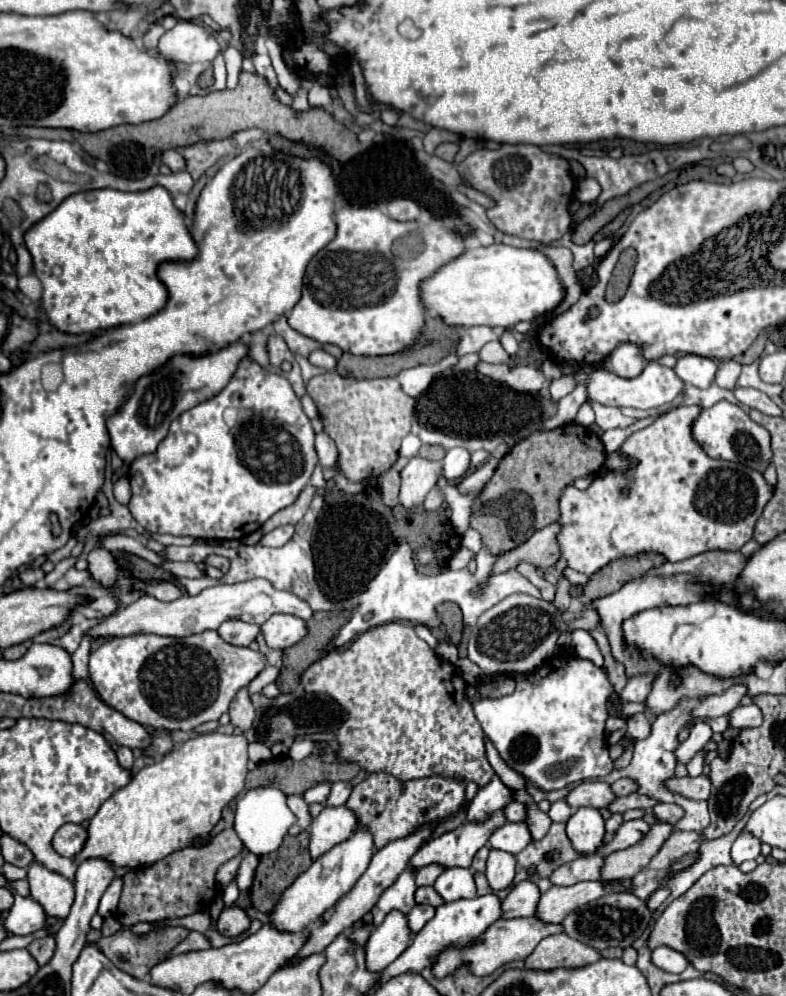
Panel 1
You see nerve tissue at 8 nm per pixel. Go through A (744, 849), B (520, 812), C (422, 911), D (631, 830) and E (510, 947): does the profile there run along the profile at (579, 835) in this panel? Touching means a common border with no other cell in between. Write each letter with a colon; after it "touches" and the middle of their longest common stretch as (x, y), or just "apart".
A: apart
B: apart
C: apart
D: touches (599, 845)
E: apart

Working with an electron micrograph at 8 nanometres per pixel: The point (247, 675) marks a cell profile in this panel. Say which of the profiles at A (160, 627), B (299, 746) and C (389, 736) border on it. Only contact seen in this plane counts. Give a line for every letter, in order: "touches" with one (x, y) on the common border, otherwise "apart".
A: touches (162, 635)
B: apart
C: apart

